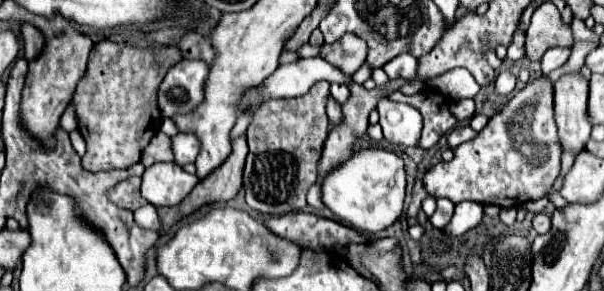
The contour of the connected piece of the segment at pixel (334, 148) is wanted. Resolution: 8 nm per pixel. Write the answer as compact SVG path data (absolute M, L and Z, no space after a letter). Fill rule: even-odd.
M349 83L349 93L351 93L351 95L349 95L347 103L343 103L343 107L341 107L341 109L343 109L343 121L329 131L329 137L327 137L327 141L325 141L323 157L321 157L321 163L319 163L319 179L317 179L317 183L315 183L315 185L309 189L309 193L307 193L307 203L309 203L311 207L315 207L315 209L325 207L323 201L321 201L321 181L323 181L323 177L325 177L331 169L335 169L337 165L341 165L341 161L345 161L345 159L353 153L353 143L355 143L355 139L359 139L359 137L367 131L369 113L371 113L371 109L377 107L379 97L383 95L383 91L379 91L379 89L367 91L367 89L363 89L363 85L357 85L357 83Z

